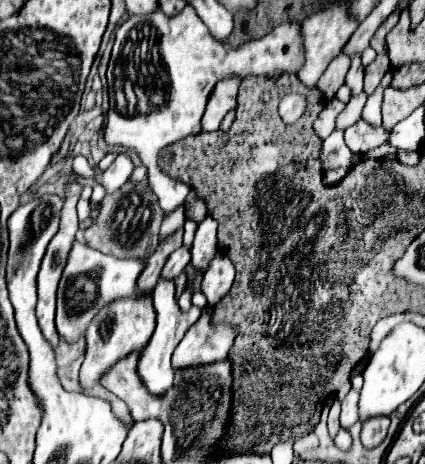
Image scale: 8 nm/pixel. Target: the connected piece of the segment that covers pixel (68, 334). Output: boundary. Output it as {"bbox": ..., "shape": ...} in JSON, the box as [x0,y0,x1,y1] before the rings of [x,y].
{"bbox":[56,243,144,341],"shape":[[[74,243],[68,255],[68,263],[64,267],[58,299],[56,299],[56,329],[58,335],[66,341],[76,341],[82,337],[92,321],[92,317],[106,303],[120,297],[134,297],[138,293],[136,279],[144,269],[144,259],[118,259],[114,255],[104,255],[98,249],[92,249],[84,243]]]}

